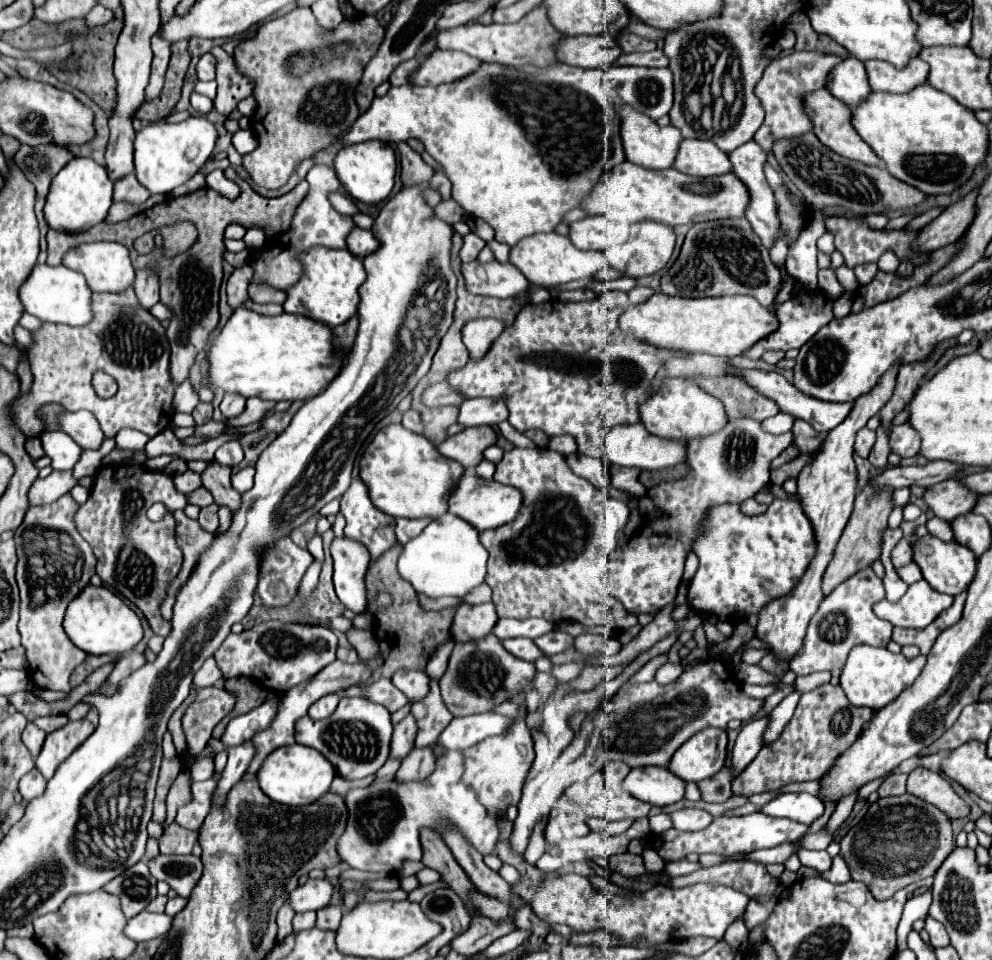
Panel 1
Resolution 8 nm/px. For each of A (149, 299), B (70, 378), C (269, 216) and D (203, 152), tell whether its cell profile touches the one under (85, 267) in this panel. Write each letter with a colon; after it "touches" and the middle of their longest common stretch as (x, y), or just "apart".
A: touches (134, 277)
B: touches (103, 292)
C: touches (102, 241)
D: apart

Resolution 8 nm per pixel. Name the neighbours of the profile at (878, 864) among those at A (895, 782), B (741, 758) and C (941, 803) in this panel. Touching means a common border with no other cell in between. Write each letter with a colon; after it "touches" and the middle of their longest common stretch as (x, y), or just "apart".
A: touches (893, 795)
B: apart
C: touches (931, 805)

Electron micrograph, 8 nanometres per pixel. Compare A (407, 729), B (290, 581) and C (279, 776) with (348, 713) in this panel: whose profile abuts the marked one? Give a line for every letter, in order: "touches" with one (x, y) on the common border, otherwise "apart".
A: touches (390, 742)
B: apart
C: touches (319, 753)

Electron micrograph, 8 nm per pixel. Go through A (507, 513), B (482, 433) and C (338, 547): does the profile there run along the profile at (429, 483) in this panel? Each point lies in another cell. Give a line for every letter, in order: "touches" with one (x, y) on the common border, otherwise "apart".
A: touches (452, 489)
B: touches (450, 458)
C: apart

